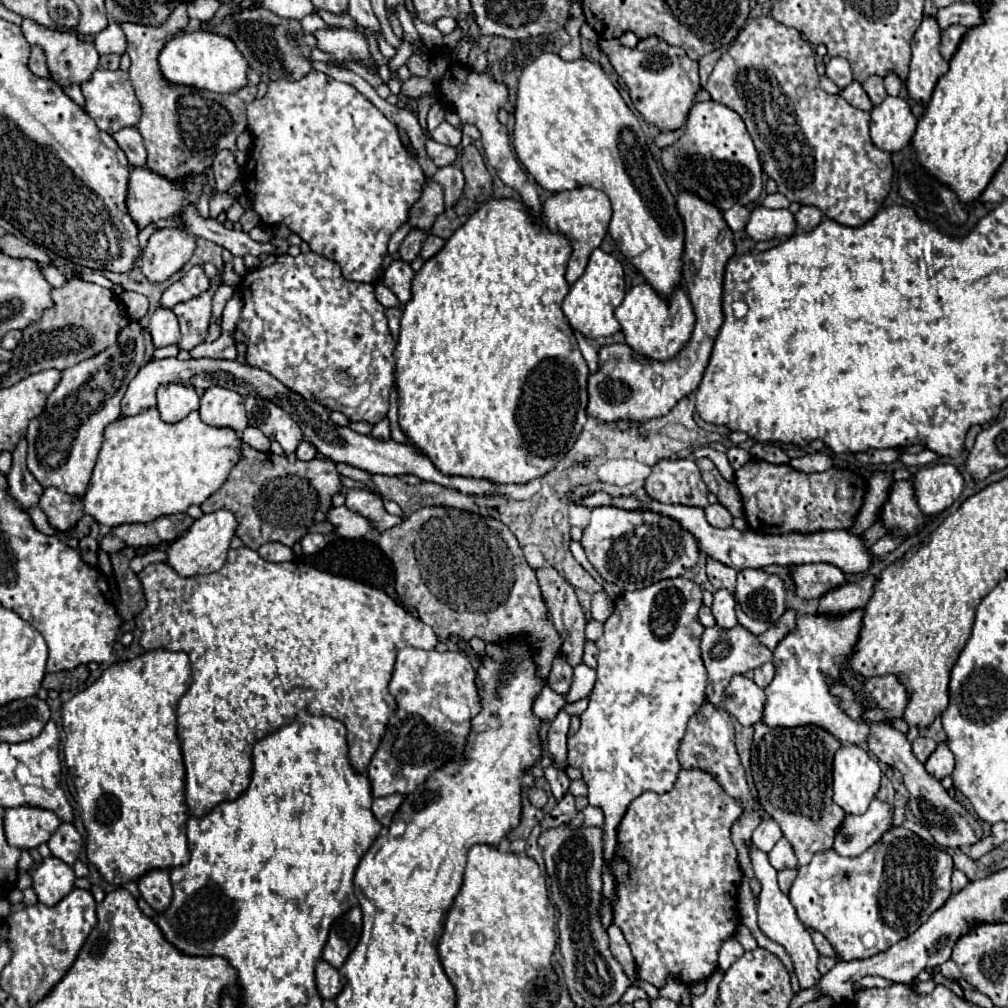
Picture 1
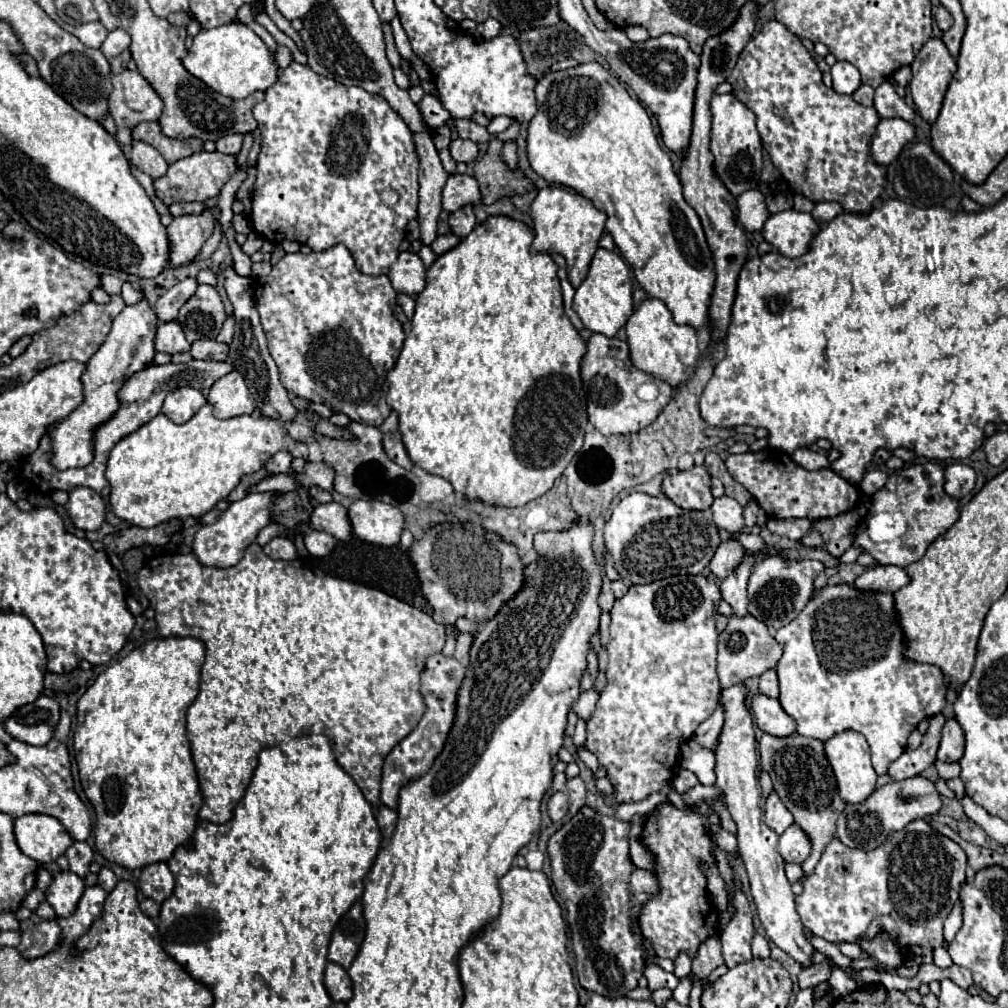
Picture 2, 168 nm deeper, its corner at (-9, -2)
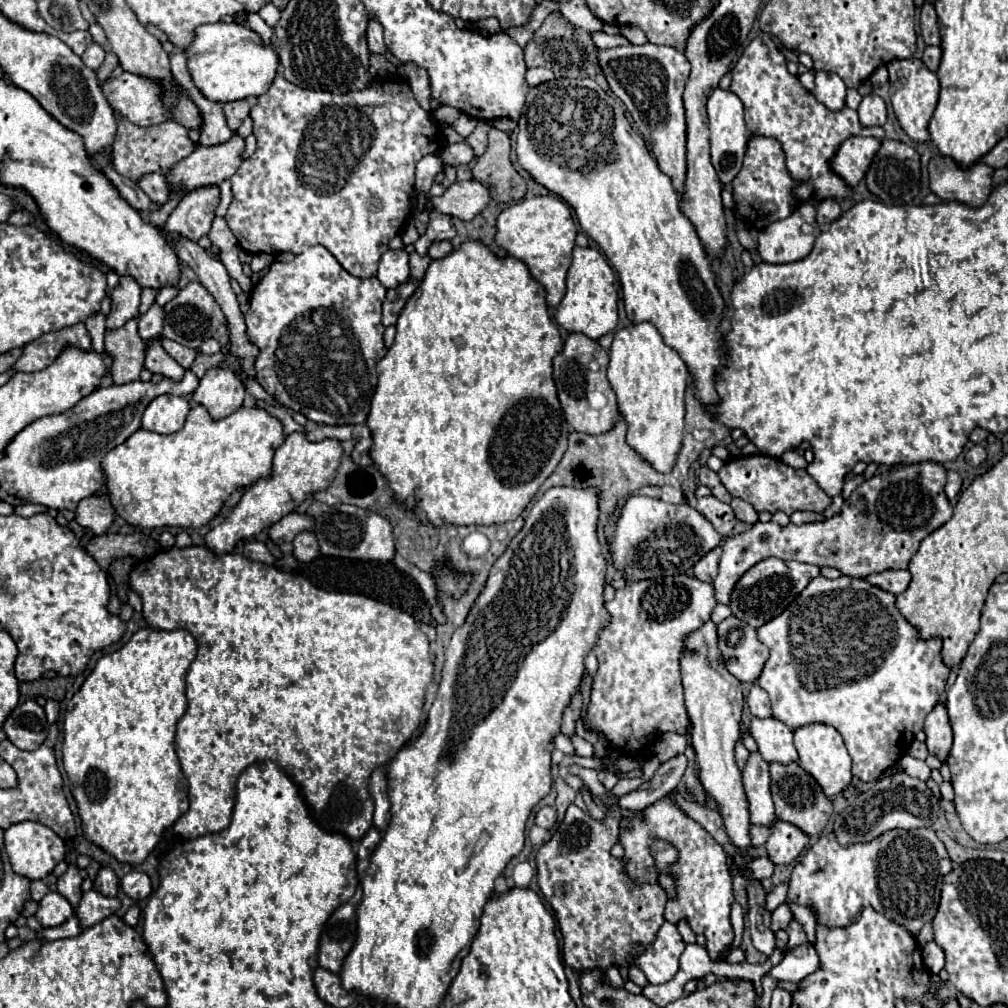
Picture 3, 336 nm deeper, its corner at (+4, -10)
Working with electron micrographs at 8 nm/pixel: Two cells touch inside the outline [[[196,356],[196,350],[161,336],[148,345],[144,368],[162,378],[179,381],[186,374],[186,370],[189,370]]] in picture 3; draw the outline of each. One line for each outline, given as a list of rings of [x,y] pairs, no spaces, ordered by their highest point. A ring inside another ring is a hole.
[[[161,336],[158,340],[163,349],[168,352],[168,355],[170,355],[172,359],[179,363],[181,367],[184,367],[184,370],[189,370],[190,365],[192,365],[197,356],[196,350],[190,347],[185,347],[184,345],[179,345],[176,341],[164,338],[164,336]]]
[[[158,339],[152,341],[147,347],[144,368],[148,369],[152,374],[159,374],[162,378],[173,381],[182,380],[186,374],[184,367],[181,367],[168,355]]]

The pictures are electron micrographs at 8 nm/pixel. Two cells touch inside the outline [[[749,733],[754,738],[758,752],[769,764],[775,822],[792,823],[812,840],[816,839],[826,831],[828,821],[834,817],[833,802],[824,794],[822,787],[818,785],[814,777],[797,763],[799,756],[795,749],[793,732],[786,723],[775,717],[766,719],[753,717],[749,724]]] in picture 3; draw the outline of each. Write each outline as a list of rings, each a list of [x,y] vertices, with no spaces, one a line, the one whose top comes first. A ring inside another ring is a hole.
[[[753,717],[749,724],[749,733],[754,738],[758,752],[768,764],[797,762],[799,756],[795,749],[793,732],[783,721],[775,717]]]
[[[797,762],[789,764],[769,764],[771,775],[771,794],[774,804],[775,822],[786,821],[796,825],[811,837],[816,839],[826,831],[828,821],[834,817],[833,802],[828,798],[812,775],[804,771]]]

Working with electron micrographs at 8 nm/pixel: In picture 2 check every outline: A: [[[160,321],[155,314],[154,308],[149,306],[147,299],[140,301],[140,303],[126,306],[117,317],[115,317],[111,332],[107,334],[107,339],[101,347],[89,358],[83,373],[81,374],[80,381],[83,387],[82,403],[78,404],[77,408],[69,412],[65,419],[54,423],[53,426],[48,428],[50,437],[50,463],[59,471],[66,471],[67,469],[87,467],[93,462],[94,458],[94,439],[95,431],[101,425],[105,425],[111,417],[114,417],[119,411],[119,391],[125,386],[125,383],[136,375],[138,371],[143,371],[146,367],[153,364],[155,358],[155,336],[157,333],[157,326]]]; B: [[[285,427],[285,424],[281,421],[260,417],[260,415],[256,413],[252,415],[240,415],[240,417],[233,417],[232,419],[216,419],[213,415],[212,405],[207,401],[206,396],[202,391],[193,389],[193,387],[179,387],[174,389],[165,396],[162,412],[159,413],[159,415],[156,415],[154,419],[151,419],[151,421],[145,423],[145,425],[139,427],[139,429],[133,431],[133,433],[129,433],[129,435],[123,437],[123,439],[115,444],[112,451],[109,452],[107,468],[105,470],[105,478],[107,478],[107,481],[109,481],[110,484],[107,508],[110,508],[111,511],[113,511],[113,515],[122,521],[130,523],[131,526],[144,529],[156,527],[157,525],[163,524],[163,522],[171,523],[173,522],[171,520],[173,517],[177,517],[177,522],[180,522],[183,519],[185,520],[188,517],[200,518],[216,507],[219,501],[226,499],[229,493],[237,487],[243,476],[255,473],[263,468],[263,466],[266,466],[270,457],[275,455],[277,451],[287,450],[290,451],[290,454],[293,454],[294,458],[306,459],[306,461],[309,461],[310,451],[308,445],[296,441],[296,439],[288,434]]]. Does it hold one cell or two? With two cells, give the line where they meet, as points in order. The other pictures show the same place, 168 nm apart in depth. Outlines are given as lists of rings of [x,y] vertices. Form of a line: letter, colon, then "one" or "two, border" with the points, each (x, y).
A: one
B: two, border (207, 402), (181, 423), (170, 420), (162, 411)

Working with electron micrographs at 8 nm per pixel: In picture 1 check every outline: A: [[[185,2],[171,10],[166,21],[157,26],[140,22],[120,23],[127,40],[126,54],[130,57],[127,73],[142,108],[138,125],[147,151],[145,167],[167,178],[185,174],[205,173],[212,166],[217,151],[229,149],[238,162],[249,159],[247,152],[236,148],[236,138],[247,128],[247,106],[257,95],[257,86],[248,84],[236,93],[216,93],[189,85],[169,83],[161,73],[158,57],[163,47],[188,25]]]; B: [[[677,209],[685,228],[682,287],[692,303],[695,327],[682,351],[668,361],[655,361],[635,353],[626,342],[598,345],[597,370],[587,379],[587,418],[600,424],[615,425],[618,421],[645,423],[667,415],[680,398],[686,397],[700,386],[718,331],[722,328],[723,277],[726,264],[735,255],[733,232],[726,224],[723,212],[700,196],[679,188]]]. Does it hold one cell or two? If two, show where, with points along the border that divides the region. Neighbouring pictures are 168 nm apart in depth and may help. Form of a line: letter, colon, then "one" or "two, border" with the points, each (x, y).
A: one
B: one

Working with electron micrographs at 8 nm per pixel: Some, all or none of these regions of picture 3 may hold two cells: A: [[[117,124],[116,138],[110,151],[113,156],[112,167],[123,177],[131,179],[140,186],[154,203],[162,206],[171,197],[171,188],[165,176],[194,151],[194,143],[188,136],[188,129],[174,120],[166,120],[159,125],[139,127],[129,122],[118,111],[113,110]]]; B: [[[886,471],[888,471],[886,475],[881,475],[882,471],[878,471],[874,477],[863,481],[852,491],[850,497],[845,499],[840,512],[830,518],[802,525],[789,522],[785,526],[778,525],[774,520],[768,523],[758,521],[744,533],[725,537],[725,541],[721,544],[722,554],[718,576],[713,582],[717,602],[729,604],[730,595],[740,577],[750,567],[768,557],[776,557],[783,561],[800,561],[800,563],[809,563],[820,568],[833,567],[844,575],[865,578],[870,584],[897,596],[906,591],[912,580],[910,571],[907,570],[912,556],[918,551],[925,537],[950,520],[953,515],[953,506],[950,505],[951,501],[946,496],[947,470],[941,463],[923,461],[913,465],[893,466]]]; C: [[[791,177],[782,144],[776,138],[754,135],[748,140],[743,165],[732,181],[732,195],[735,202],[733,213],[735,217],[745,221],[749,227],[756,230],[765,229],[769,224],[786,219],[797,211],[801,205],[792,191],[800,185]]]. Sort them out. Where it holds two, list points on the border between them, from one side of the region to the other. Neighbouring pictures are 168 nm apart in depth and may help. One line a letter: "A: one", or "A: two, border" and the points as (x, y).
A: two, border (164, 176), (158, 172), (150, 172), (138, 183)
B: two, border (906, 569), (882, 570), (864, 577)
C: one

